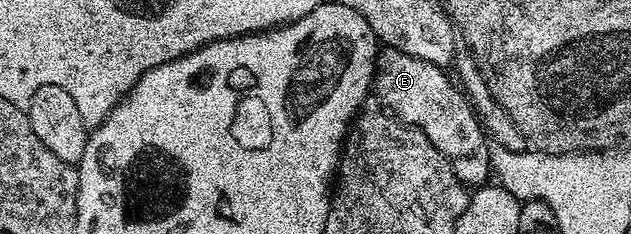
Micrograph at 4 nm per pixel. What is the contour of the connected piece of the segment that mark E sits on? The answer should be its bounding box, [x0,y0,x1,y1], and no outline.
[374,46,492,186]

